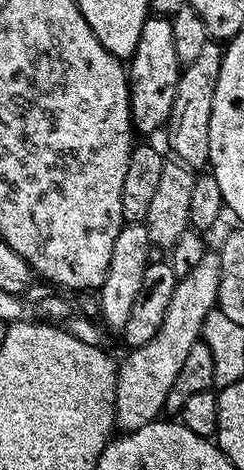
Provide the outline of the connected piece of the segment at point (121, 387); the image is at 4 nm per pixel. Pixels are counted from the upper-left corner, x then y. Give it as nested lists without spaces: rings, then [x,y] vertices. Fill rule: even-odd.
[[[208,252],[205,260],[201,260],[201,264],[197,264],[189,276],[180,278],[177,288],[173,288],[173,297],[169,299],[169,308],[165,311],[165,321],[161,323],[157,336],[153,336],[149,344],[128,349],[127,359],[118,363],[116,431],[130,432],[145,428],[145,424],[156,421],[164,413],[169,388],[173,388],[173,380],[177,380],[177,372],[181,372],[189,348],[200,341],[206,316],[216,309],[219,301],[219,272],[218,253]]]

